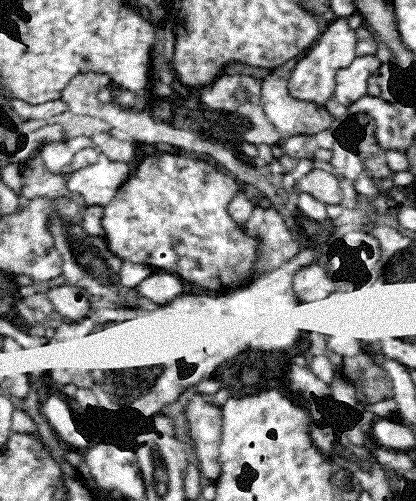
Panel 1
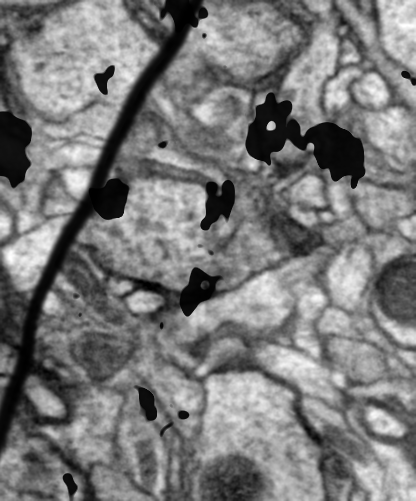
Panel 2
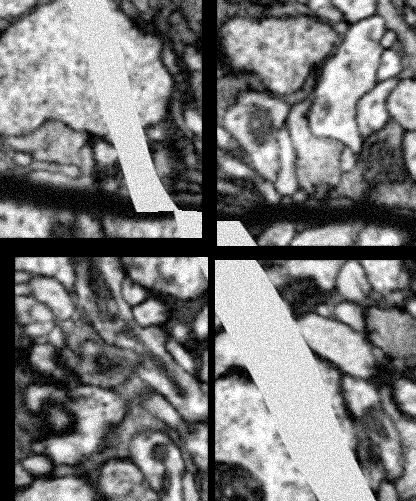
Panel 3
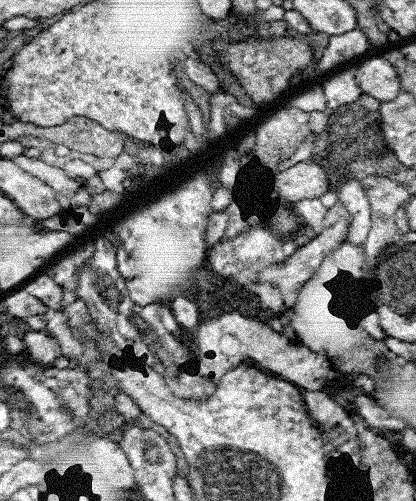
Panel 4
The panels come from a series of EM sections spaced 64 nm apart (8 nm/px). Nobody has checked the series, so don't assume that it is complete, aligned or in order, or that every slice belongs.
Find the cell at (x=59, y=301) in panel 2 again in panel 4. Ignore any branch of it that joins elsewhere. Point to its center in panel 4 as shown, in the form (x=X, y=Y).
(x=42, y=286)

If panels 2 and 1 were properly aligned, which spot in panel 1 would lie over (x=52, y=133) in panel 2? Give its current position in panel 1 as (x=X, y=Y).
(x=32, y=115)

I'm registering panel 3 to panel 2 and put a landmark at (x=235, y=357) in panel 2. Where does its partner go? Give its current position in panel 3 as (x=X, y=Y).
(x=232, y=364)

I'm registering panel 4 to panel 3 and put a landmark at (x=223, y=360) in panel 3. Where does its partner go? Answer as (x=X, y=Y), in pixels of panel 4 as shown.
(x=233, y=347)

